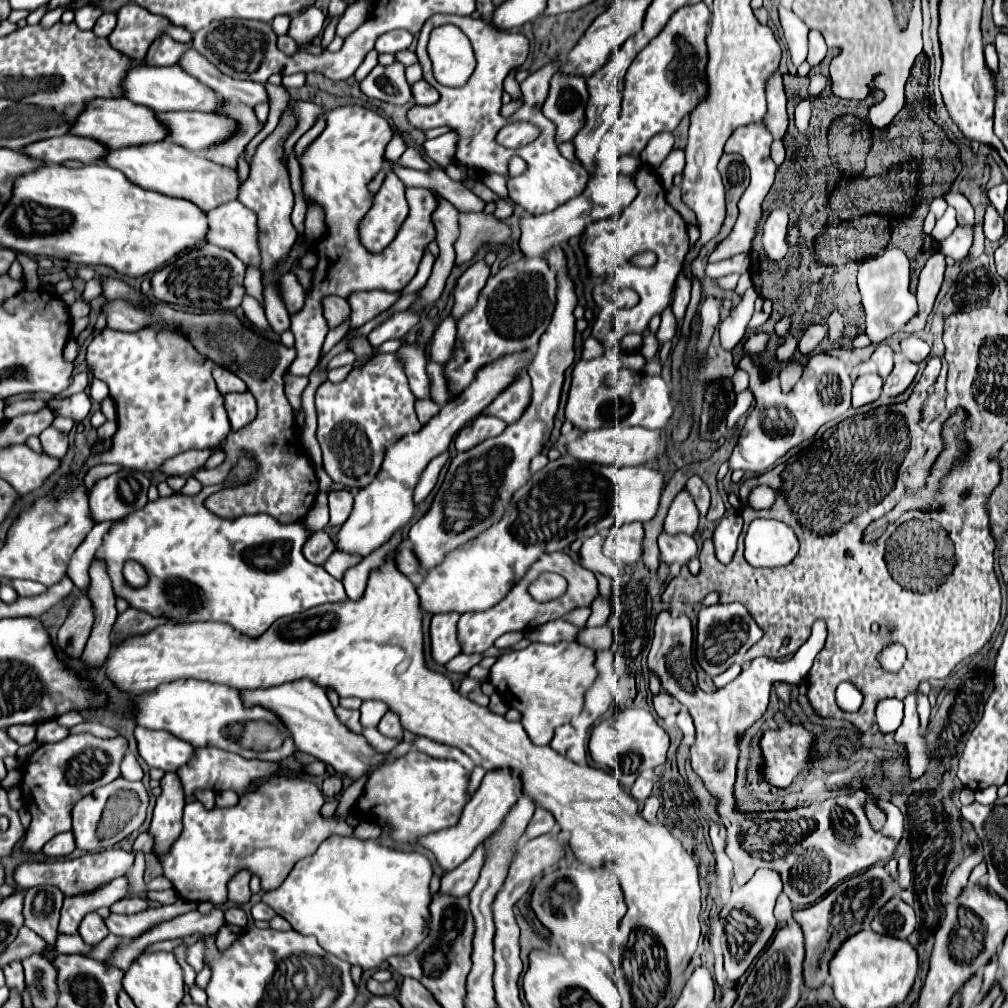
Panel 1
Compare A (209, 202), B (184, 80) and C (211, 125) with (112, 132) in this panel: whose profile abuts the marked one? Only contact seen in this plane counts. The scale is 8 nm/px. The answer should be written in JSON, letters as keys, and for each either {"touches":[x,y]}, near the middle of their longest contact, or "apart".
{"A":{"touches":[138,145]},"B":{"touches":[140,103]},"C":{"touches":[163,123]}}

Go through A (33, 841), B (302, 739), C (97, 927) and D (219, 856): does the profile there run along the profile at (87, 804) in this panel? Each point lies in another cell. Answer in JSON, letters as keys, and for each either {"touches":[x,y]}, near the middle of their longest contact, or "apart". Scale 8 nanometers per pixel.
{"A":{"touches":[87,795]},"B":"apart","C":"apart","D":"apart"}

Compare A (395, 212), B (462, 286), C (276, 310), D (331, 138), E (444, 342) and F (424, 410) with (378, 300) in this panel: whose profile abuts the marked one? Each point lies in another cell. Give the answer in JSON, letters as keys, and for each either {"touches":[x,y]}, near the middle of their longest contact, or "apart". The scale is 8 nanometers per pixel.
{"A":"apart","B":"apart","C":"apart","D":{"touches":[373,289]},"E":"apart","F":"apart"}

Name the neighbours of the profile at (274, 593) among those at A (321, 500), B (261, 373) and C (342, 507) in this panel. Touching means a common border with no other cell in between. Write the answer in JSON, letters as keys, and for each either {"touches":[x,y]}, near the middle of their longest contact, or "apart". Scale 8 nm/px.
{"A":{"touches":[305,527]},"B":{"touches":[240,515]},"C":"apart"}

